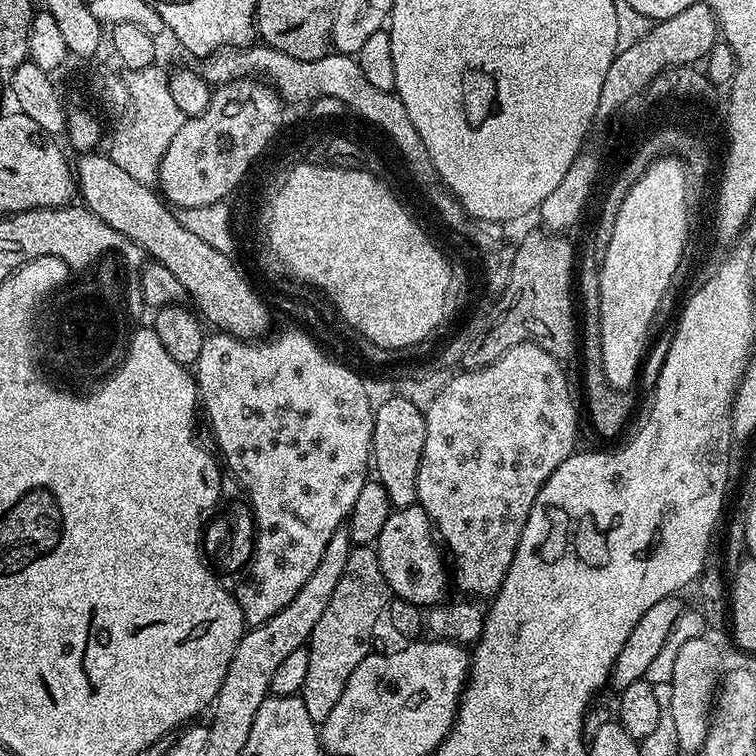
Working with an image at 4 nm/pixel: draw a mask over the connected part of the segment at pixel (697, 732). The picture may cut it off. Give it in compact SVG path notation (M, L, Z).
M708 636L689 640L682 645L674 660L671 680L673 697L670 698L670 714L673 715L677 749L681 753L683 751L699 753L704 747L707 738L704 730L706 730L708 702L716 680L716 672L718 672L718 654L714 646L710 646Z

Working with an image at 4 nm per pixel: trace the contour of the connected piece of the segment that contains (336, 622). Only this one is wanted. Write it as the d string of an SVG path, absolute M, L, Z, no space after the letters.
M353 547L350 558L346 558L346 570L342 578L338 578L338 586L334 586L334 598L330 598L326 614L318 618L318 626L314 626L306 645L310 667L298 694L302 702L306 702L306 711L317 726L330 718L330 710L334 710L338 698L342 698L342 690L346 690L350 674L354 674L358 662L373 651L372 635L376 632L376 623L385 615L389 599L390 589L375 547Z

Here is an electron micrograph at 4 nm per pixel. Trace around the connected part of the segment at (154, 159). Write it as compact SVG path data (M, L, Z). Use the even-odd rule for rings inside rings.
M159 63L146 66L142 70L127 70L122 79L128 91L128 104L132 108L132 117L128 125L112 140L110 155L130 178L149 186L157 183L160 174L160 163L166 154L166 146L174 142L174 134L182 130L186 113L178 110L174 94L168 85L169 69L160 68Z

